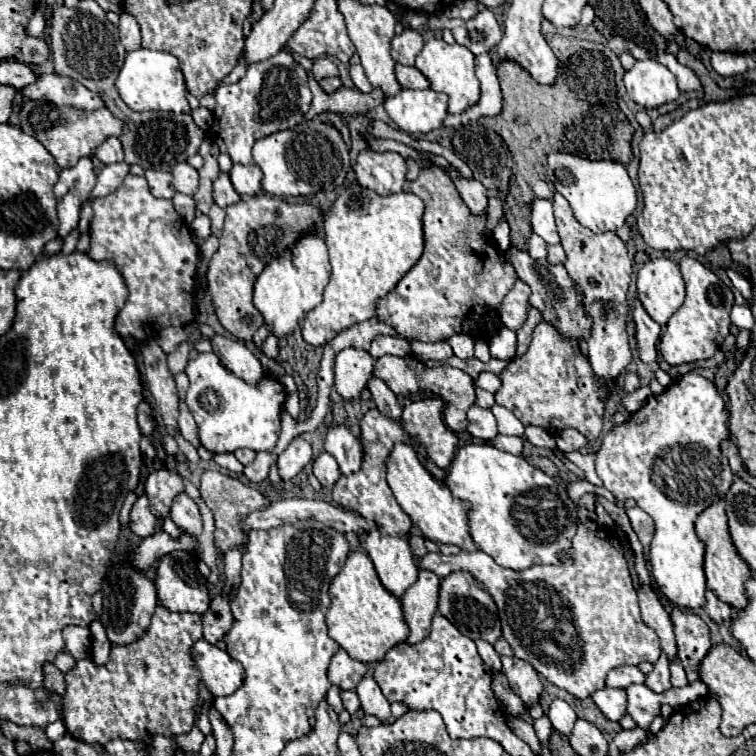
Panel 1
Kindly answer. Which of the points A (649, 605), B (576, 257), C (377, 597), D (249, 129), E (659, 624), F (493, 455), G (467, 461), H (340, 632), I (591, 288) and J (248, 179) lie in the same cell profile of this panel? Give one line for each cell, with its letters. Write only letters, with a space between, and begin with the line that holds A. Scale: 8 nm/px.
A E
B I
C H
D
F G
J

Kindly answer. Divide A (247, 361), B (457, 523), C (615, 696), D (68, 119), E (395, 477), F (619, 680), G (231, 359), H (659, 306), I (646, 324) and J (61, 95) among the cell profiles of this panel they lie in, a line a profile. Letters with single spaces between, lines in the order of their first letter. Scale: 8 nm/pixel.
A G
B E
C
D
F
H
I
J

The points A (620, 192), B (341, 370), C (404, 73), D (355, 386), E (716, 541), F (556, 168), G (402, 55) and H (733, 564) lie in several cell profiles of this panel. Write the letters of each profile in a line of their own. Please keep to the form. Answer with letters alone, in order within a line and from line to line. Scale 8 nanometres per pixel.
A F
B D
C
E H
G

